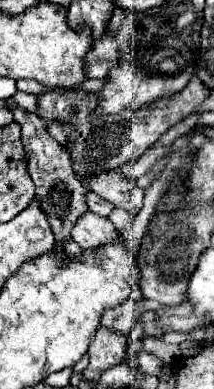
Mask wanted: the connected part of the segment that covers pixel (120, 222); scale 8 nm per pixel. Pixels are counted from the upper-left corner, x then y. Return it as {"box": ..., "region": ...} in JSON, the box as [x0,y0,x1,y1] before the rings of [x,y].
{"box":[110,208,132,232],"region":[[[114,208],[114,210],[112,210],[112,214],[110,214],[110,220],[114,222],[116,230],[124,232],[124,230],[126,230],[126,226],[128,226],[128,222],[132,220],[132,216],[130,216],[130,212],[122,212],[122,208]]]}

